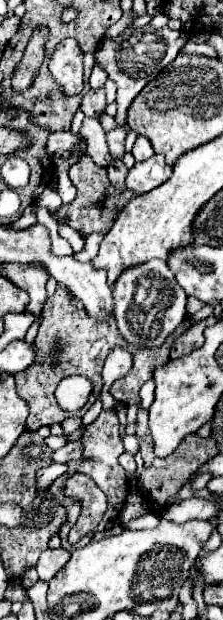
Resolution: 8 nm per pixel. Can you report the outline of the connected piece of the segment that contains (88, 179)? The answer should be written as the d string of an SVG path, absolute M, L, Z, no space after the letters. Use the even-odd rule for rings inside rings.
M84 156L78 164L74 164L70 168L70 178L72 178L72 184L76 186L78 194L76 194L76 200L70 204L70 206L62 206L62 210L54 216L58 222L62 224L68 224L72 226L74 230L80 230L80 234L88 236L92 232L108 232L114 218L116 218L116 208L122 208L134 194L132 192L118 192L110 180L108 180L108 174L106 174L106 168L100 168L92 162L92 158Z

